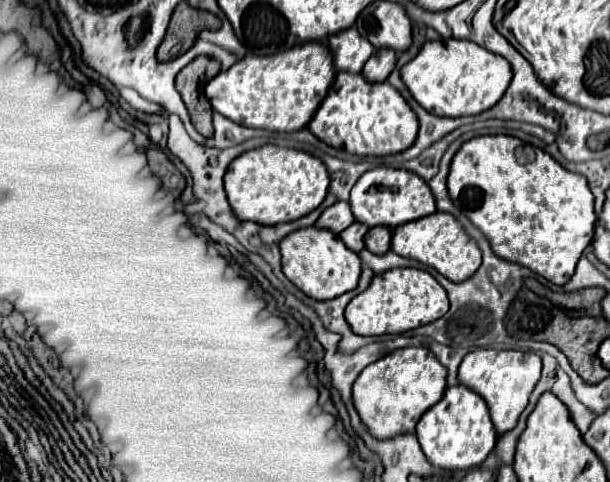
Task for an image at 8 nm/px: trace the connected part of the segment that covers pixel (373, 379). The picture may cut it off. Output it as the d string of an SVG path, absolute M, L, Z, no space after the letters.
M424 346L400 348L378 362L366 366L354 382L354 406L376 438L392 438L398 434L414 432L420 416L438 404L446 390L446 368Z

